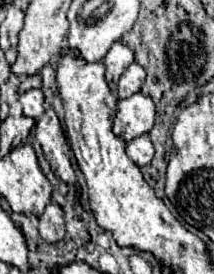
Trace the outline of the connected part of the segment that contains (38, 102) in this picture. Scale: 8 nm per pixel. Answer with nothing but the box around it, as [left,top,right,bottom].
[20,89,44,117]

